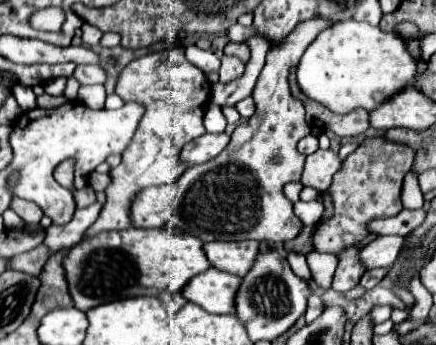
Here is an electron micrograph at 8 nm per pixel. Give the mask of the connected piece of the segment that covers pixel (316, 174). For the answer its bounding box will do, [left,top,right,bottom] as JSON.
[300,150,342,190]

